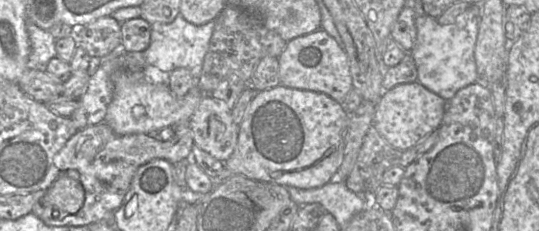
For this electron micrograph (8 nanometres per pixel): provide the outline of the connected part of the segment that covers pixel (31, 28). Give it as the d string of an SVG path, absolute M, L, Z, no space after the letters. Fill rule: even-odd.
M28 18L26 28L31 46L28 68L44 69L49 60L57 56L56 40L48 30L41 29Z

